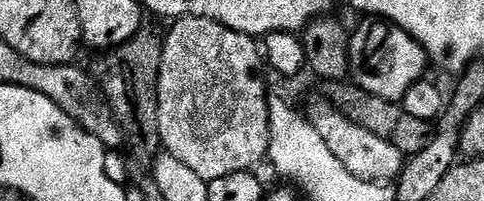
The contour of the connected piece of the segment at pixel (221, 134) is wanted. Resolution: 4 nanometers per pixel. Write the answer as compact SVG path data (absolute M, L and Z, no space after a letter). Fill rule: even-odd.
M182 17L170 27L173 28L169 36L165 35L163 39L161 71L157 81L162 148L206 181L256 168L256 163L269 153L269 95L257 72L257 66L263 63L258 40L213 19Z

